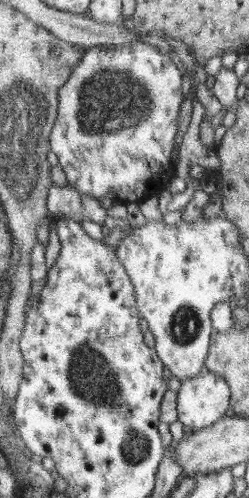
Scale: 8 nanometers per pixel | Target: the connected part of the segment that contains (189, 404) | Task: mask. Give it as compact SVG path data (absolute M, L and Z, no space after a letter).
M205 368L198 376L180 382L178 391L179 421L193 431L214 427L218 420L226 417L226 412L231 407L233 390L230 383L226 378L210 372L208 368Z

